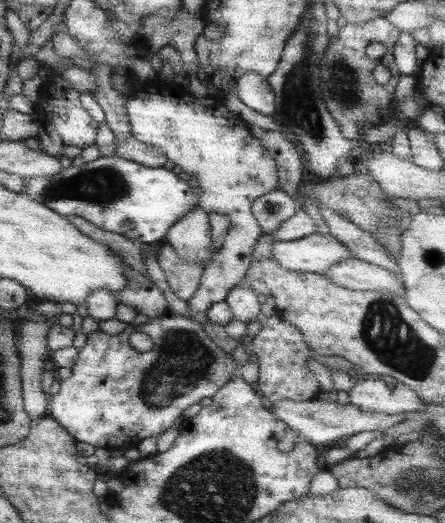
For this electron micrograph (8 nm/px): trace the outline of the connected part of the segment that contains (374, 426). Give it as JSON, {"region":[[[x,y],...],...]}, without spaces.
{"region":[[[287,399],[276,401],[268,405],[268,408],[290,429],[295,431],[300,439],[304,439],[311,445],[330,445],[333,446],[341,439],[346,440],[352,435],[361,432],[372,432],[378,435],[385,432],[393,425],[403,423],[405,414],[387,415],[363,411],[350,403],[340,404],[333,400],[320,402],[317,399],[307,401],[289,401]]]}

